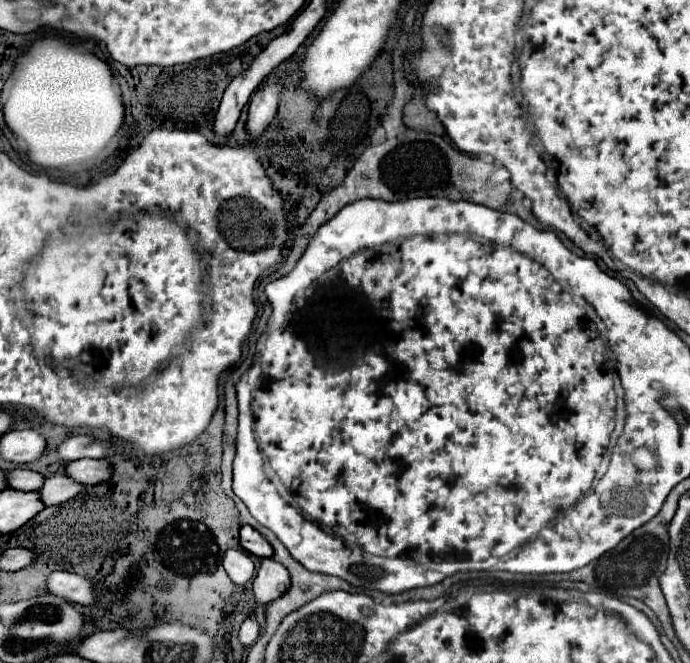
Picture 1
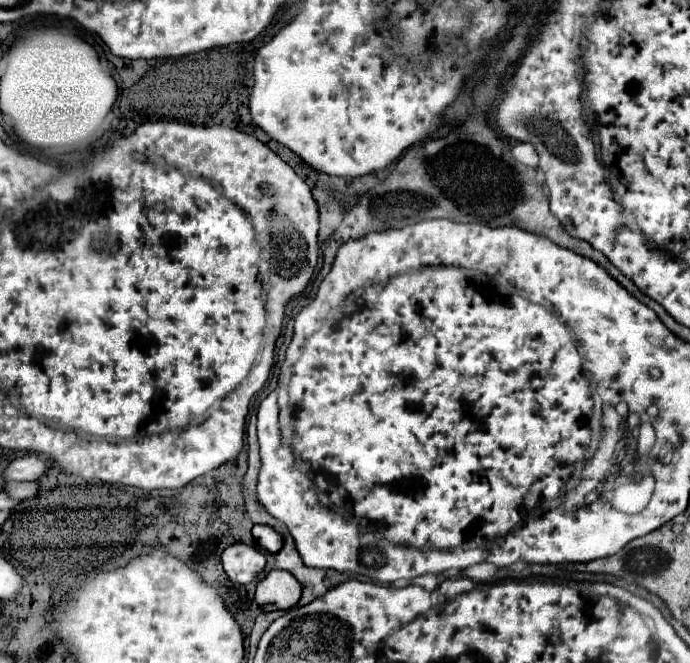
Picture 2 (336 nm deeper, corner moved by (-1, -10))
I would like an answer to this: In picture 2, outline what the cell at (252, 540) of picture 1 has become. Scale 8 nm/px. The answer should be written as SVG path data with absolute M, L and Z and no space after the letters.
M253 526L253 538L263 550L267 550L271 554L277 554L283 546L281 536L271 526Z

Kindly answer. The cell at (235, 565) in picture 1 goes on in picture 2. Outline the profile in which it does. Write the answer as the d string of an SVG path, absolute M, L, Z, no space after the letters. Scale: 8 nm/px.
M233 544L223 552L223 570L229 580L249 584L265 568L265 554L247 544Z

